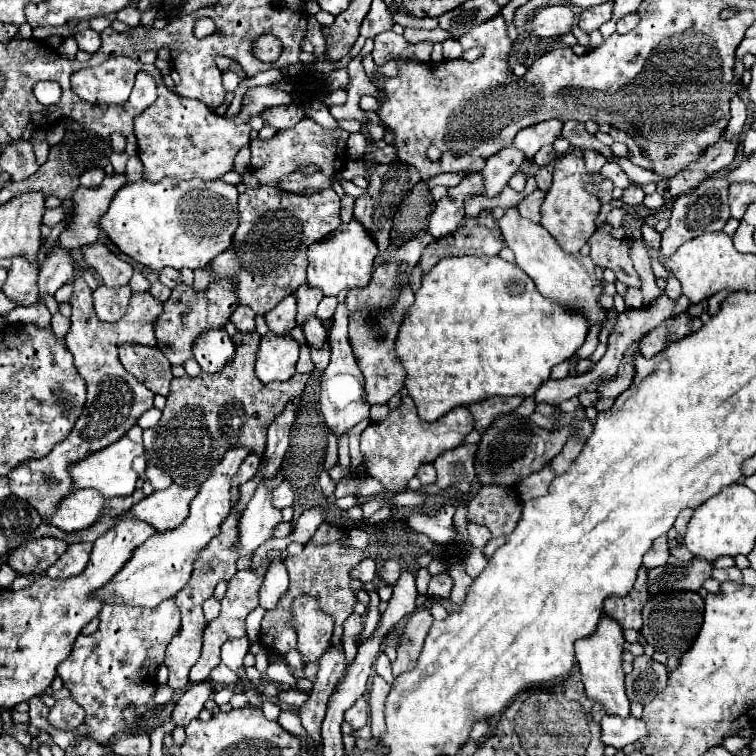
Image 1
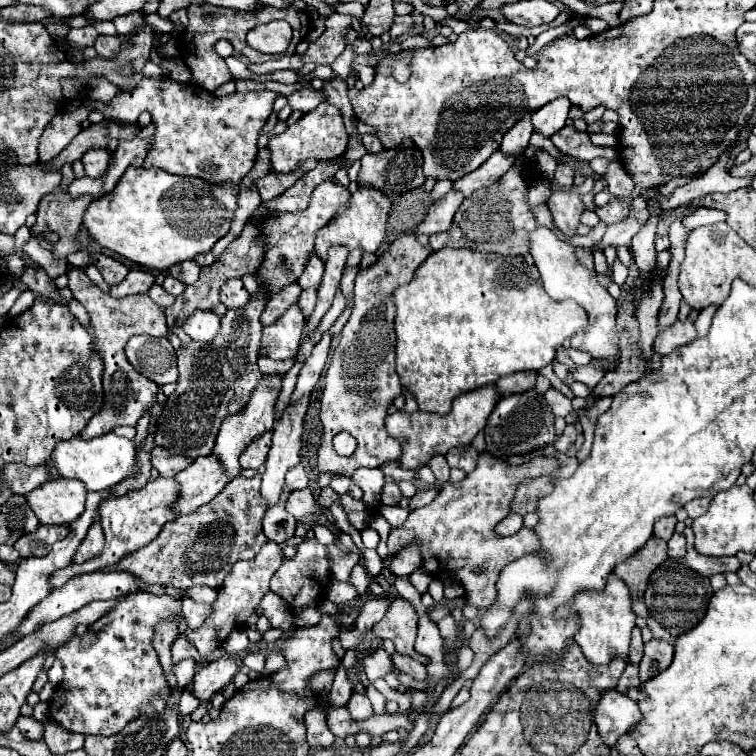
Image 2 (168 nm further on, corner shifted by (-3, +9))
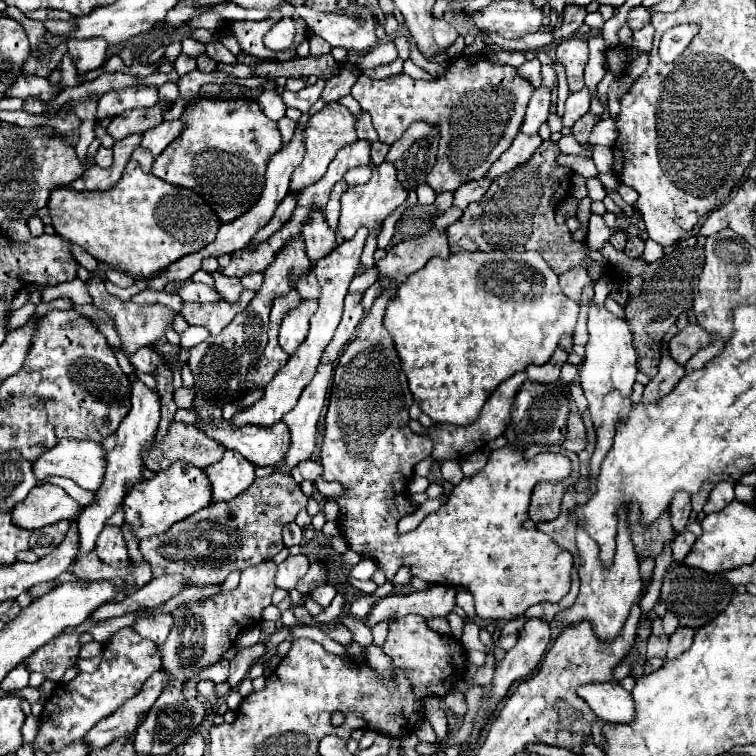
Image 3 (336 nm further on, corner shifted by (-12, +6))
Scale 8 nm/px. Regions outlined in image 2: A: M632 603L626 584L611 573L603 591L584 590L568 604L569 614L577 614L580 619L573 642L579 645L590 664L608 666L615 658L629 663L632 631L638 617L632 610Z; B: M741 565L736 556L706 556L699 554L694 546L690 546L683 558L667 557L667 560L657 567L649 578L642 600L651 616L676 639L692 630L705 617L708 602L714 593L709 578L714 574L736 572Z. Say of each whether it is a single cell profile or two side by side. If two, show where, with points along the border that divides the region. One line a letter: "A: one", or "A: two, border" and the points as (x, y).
A: one
B: two, border (677, 561), (682, 562), (698, 573), (704, 574), (708, 578)

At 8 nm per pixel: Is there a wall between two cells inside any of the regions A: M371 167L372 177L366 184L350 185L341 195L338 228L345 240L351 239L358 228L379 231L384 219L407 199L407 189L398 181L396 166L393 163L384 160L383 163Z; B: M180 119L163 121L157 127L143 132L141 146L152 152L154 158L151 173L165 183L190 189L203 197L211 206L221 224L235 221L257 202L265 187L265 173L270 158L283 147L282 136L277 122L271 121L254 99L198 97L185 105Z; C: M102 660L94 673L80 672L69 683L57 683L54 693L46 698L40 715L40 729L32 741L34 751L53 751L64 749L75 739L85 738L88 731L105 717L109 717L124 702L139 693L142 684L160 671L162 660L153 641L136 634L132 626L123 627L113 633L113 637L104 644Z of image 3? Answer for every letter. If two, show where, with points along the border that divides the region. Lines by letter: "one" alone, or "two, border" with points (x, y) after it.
A: one
B: two, border (181, 118), (184, 123), (183, 129), (154, 159)
C: one

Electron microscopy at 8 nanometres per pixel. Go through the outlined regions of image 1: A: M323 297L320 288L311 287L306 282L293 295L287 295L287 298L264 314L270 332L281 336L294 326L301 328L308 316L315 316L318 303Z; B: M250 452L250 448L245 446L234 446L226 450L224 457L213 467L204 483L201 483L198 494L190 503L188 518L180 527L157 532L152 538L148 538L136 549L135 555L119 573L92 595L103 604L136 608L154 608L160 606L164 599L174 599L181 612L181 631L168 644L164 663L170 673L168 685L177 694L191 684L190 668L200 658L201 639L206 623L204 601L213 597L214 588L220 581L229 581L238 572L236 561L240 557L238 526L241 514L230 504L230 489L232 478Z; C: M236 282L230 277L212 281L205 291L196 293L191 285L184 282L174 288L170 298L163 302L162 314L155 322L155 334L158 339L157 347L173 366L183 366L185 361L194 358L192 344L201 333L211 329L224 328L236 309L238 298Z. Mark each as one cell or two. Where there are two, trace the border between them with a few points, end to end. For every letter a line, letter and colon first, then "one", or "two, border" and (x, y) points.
A: two, border (294, 294), (296, 300), (295, 322), (297, 325)
B: two, border (233, 508), (219, 524), (217, 533), (195, 554), (191, 563), (190, 576), (173, 598)
C: one

